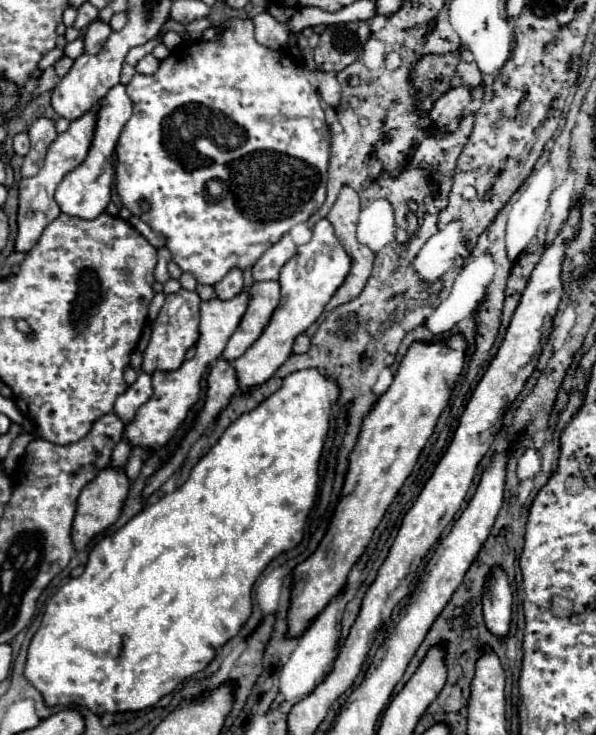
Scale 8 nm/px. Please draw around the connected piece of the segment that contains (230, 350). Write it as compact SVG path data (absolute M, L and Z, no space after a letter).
M262 281L254 283L250 289L250 305L246 315L242 317L238 331L230 337L222 357L226 361L234 361L244 355L244 351L262 335L268 325L274 309L280 303L280 285L278 281Z

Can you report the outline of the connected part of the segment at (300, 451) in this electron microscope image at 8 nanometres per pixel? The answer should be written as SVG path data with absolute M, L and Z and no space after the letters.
M312 367L312 369L290 373L276 393L272 393L266 401L262 401L254 411L238 417L222 433L222 437L210 449L210 453L202 457L198 465L192 469L184 485L180 485L174 493L164 495L160 501L146 507L138 515L134 515L112 537L108 535L94 545L84 573L76 579L70 579L50 599L48 613L44 613L42 625L36 631L30 643L30 649L28 649L24 675L44 695L46 705L84 705L96 715L118 713L118 711L140 711L144 707L152 707L154 703L158 703L164 695L172 693L180 681L202 671L214 659L214 649L230 641L242 629L248 615L252 613L250 595L252 595L252 585L258 579L258 575L264 571L264 567L272 559L276 559L280 553L288 549L294 549L304 537L304 525L306 525L308 513L314 507L314 499L318 493L318 467L320 467L320 455L322 455L328 427L330 427L330 413L338 397L340 397L338 383L332 377L320 373L318 369Z

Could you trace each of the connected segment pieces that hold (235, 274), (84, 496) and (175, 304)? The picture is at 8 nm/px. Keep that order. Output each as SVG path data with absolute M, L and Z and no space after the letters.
M232 269L222 281L218 281L218 285L214 285L214 291L216 291L218 299L226 301L226 299L232 299L234 295L238 295L242 287L244 287L242 271L240 269Z
M104 469L98 473L96 479L92 479L80 493L78 497L78 509L72 525L72 545L76 551L84 551L86 545L102 531L106 531L110 525L116 523L116 519L122 513L122 505L128 495L128 477L124 471L114 471L114 469Z
M180 289L182 293L172 293L166 297L160 315L156 319L156 323L152 325L152 337L148 343L148 349L144 351L144 363L142 363L142 371L146 373L154 373L154 371L174 371L182 365L186 351L196 345L200 331L198 331L198 305L200 305L200 297L194 291L186 291Z

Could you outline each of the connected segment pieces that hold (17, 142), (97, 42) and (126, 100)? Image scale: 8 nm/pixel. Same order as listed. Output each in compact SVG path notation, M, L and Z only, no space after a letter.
M18 133L14 137L14 153L20 157L26 157L26 153L30 151L30 139L28 133Z
M92 21L84 33L84 53L98 53L110 35L110 25L102 21Z
M114 85L108 95L100 101L100 113L98 113L98 123L96 123L96 131L94 131L94 141L92 147L88 151L88 157L72 171L68 173L62 183L56 189L56 203L62 209L62 213L66 215L74 215L74 217L82 217L82 219L94 219L100 213L106 211L108 203L110 203L110 193L112 193L112 177L114 171L106 171L108 163L114 161L114 147L118 143L120 131L124 127L124 123L130 119L132 115L132 101L124 91L124 85Z

